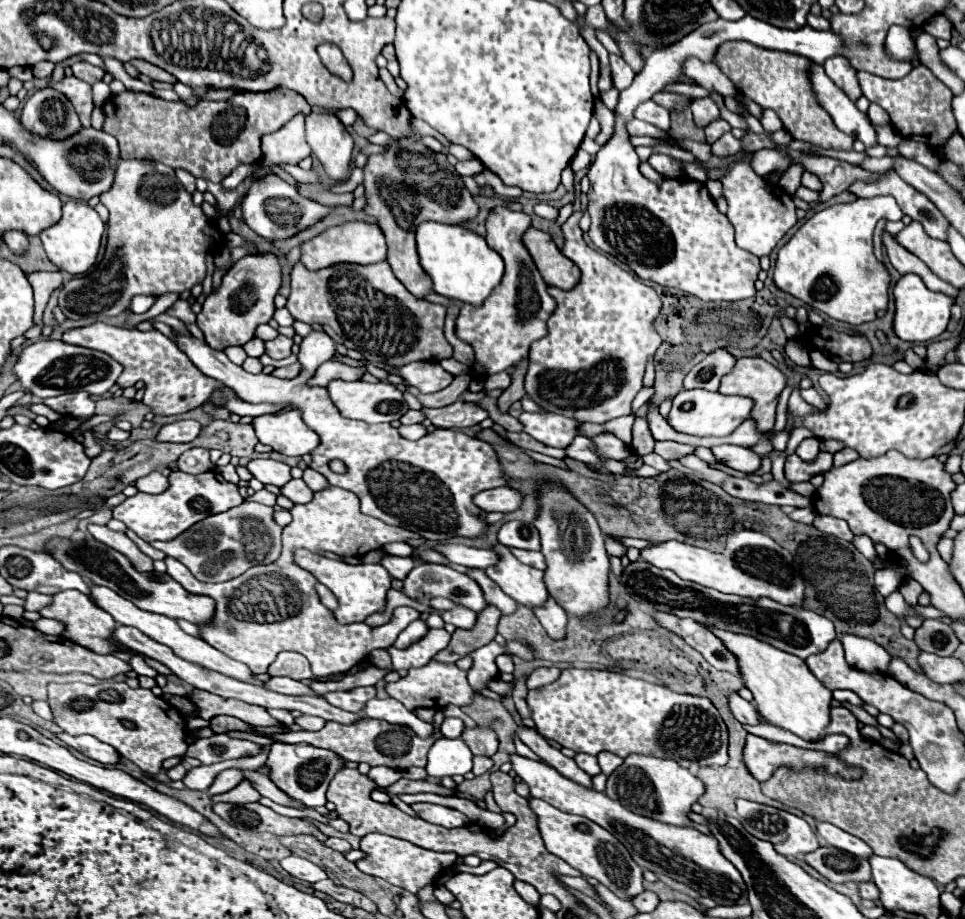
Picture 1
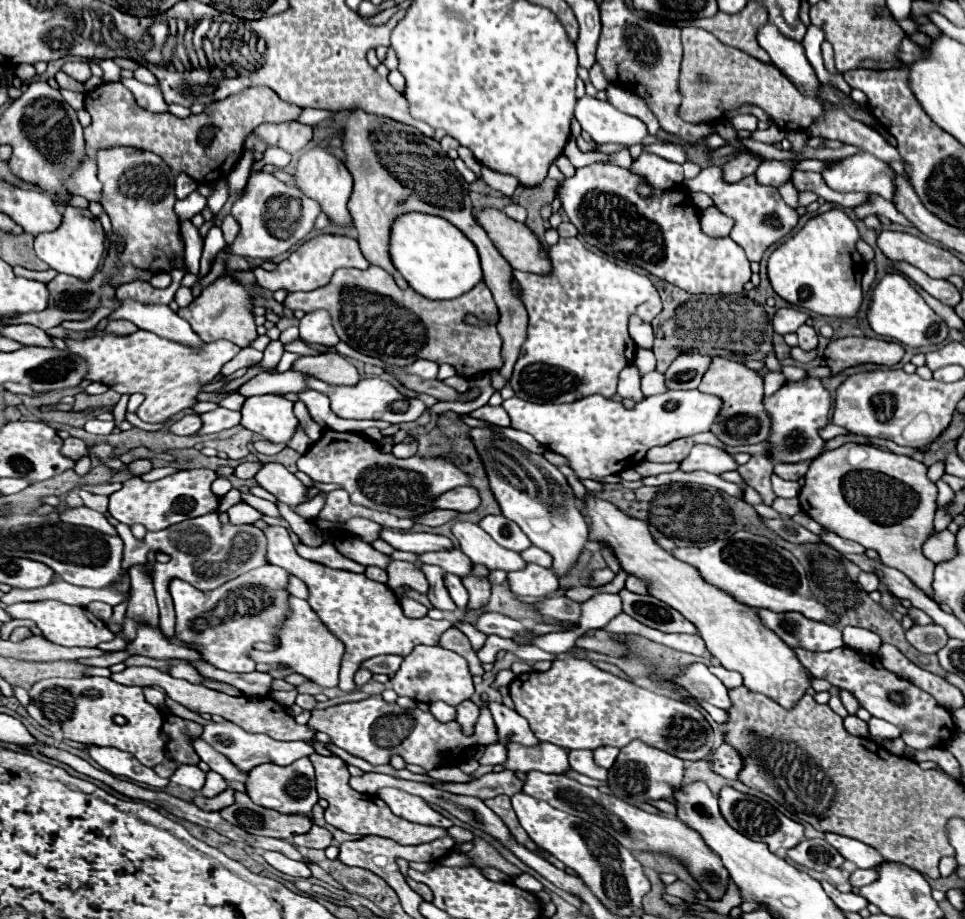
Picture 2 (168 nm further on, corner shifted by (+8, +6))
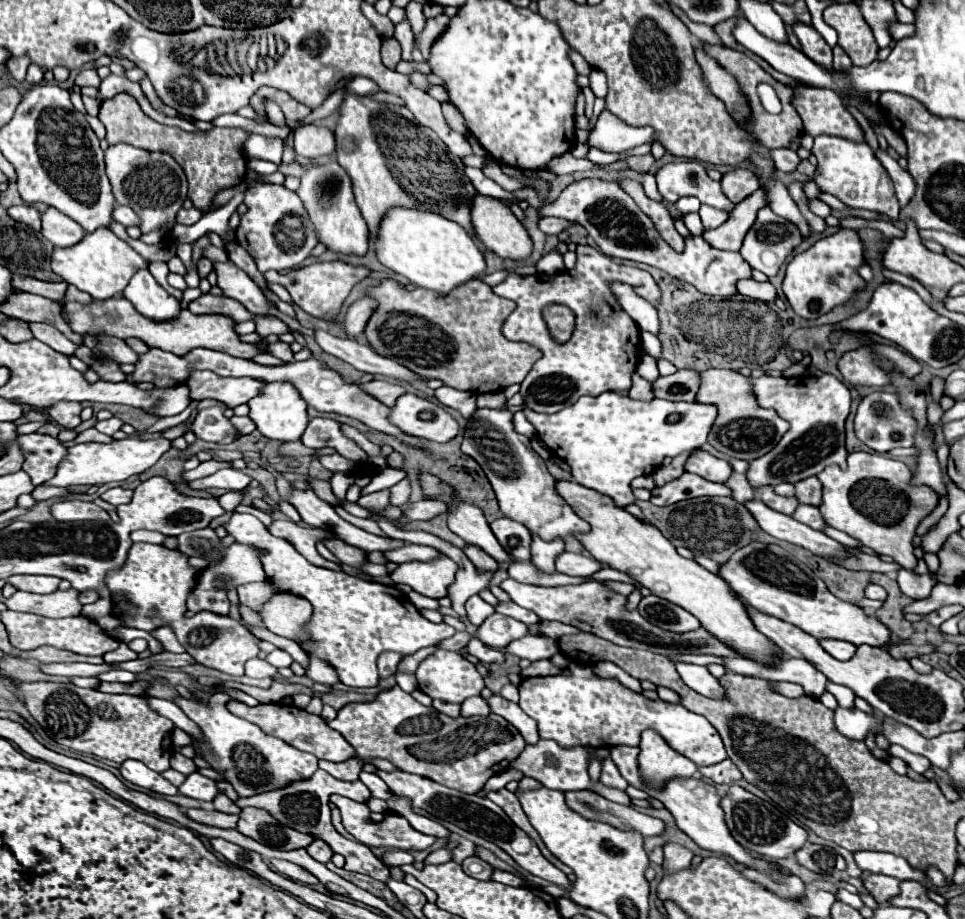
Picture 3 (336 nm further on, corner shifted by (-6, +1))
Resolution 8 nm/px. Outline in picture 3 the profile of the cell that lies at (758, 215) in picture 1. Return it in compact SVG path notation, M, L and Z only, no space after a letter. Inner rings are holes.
M770 205L758 211L752 229L746 233L740 255L758 271L772 277L780 265L802 243L802 235L792 221L778 217Z

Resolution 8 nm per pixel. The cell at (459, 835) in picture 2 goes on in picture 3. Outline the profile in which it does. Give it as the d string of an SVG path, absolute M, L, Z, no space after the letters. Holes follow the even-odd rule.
M470 855L470 857L466 857L464 863L462 863L462 867L466 869L466 873L468 873L470 877L486 879L486 881L492 879L492 873L494 873L494 867L492 867L490 863L482 861L478 855Z

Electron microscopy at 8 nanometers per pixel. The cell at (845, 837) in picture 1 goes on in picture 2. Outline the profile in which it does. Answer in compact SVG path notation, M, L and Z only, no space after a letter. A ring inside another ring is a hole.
M830 832L826 834L826 840L856 868L876 868L876 866L884 864L884 856L878 850L874 850L874 848L870 848L858 840L830 834Z

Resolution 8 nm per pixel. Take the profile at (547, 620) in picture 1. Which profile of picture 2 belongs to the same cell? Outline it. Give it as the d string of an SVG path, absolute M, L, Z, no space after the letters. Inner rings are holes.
M526 564L522 570L510 572L508 582L514 594L518 596L536 596L544 598L546 594L558 590L558 578L552 574L552 570L536 566L536 564Z

